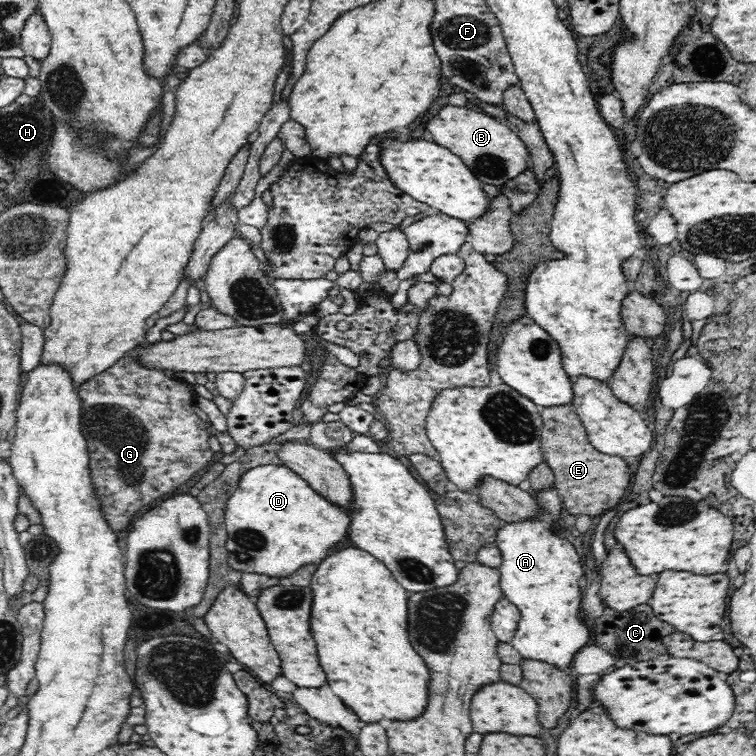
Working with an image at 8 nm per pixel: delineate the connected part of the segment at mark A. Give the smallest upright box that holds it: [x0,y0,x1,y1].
[495,484,590,671]

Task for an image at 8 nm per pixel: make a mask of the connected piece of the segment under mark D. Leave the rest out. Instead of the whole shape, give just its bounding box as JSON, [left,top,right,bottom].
[225,464,351,582]

